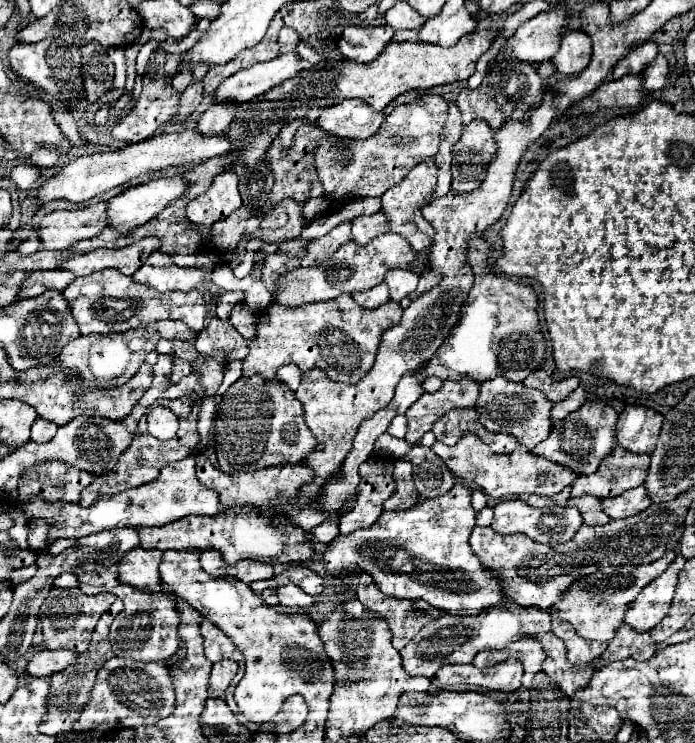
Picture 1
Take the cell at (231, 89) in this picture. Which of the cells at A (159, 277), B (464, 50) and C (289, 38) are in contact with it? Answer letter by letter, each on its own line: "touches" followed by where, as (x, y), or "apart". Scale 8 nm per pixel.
A: apart
B: touches (271, 88)
C: touches (288, 52)

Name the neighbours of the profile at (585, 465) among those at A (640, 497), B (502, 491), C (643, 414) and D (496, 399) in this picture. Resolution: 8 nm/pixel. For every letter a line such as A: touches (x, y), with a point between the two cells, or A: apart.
A: apart
B: touches (553, 462)
C: touches (614, 430)
D: touches (545, 438)

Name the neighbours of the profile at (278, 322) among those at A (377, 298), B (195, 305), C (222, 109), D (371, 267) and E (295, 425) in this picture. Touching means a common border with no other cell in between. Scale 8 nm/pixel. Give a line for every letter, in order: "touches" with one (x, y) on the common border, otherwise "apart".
A: touches (366, 307)
B: apart
C: apart
D: touches (311, 302)
E: touches (258, 375)

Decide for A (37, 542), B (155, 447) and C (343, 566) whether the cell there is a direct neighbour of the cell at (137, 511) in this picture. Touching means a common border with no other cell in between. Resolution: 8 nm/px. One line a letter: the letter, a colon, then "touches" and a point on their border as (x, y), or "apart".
A: touches (49, 526)
B: touches (138, 485)
C: apart

